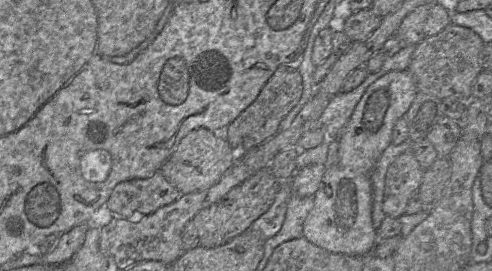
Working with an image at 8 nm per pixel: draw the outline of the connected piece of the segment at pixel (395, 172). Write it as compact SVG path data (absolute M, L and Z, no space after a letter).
M411 151L404 152L390 164L382 205L386 216L400 218L405 214L410 198L417 194L424 172Z

